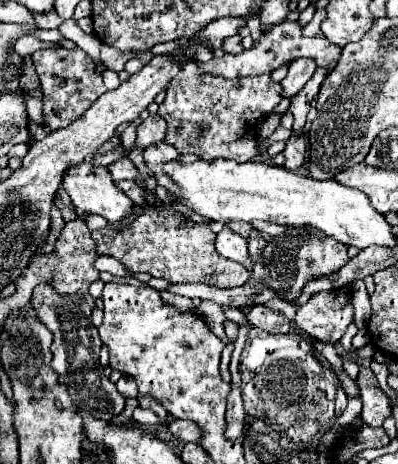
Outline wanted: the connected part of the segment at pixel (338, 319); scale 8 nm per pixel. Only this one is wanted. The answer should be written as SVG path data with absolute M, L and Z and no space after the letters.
M328 290L314 294L304 306L298 306L296 324L298 328L328 344L336 344L348 324L354 318L354 308L350 302L350 294L340 290Z

